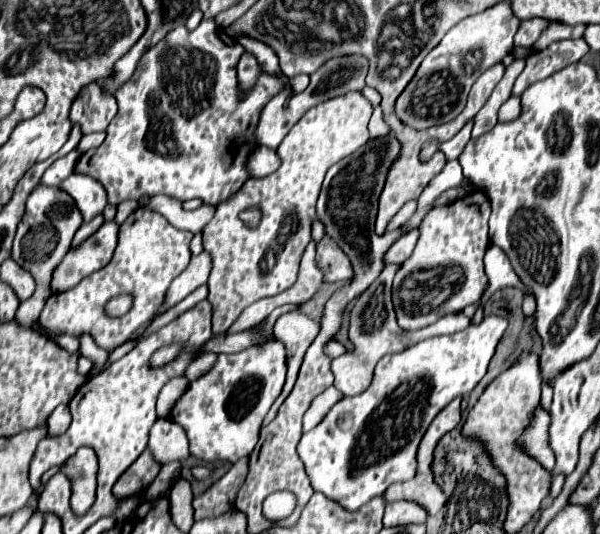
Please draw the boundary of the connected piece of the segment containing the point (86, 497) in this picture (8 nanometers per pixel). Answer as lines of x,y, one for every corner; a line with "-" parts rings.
81,447
76,454
66,458
60,464
60,470
68,476
72,484
70,508
74,514
86,514
96,500
96,474
98,460
96,452
91,447

